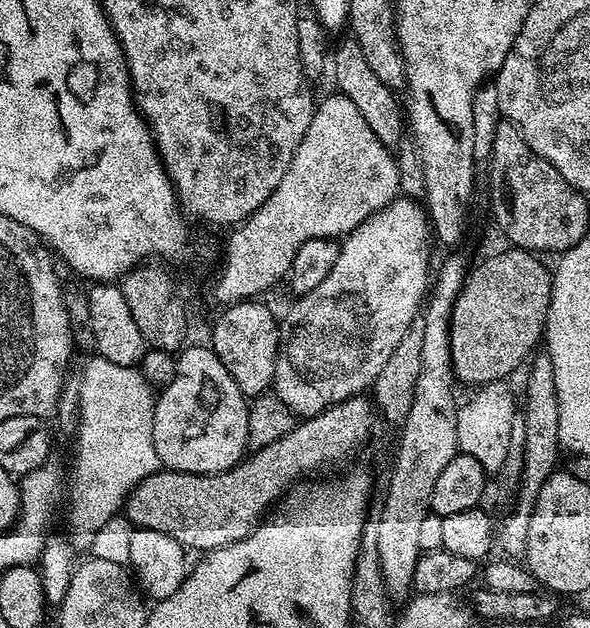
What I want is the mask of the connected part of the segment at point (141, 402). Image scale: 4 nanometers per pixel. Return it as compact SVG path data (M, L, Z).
M99 356L89 357L80 383L80 412L76 433L76 463L72 466L72 511L68 522L72 525L70 538L77 547L88 548L94 534L112 517L119 515L129 491L160 466L154 448L154 408L156 398L147 380L135 366L110 364Z

